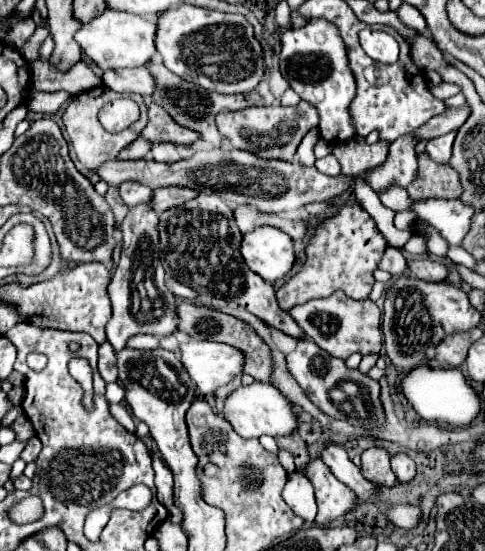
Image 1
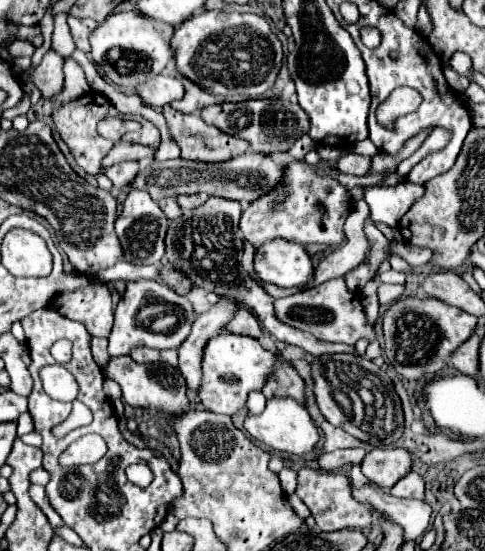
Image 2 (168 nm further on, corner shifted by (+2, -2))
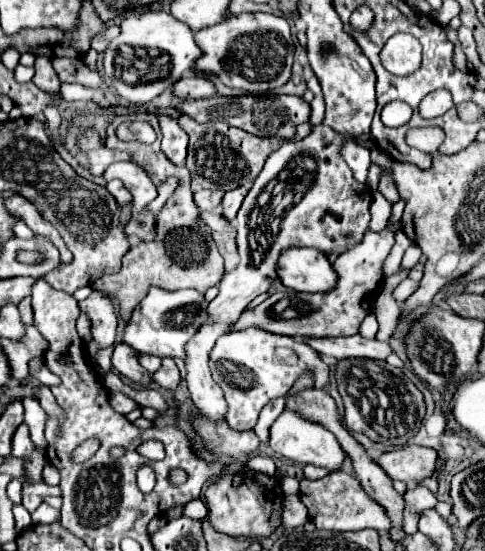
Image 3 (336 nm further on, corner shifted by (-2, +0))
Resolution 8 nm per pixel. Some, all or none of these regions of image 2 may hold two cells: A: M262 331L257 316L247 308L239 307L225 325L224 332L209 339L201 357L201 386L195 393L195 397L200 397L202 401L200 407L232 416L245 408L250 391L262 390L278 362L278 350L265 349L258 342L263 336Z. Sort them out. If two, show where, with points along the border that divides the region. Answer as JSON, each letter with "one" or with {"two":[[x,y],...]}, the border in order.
{"A":{"two":[[224,331],[249,335],[257,340]]}}

